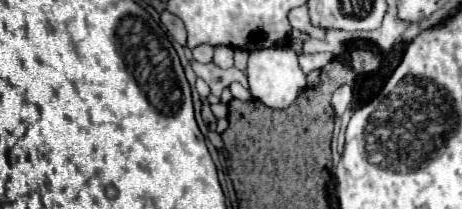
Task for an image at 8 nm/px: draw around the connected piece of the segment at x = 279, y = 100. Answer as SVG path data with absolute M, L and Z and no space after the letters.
M290 47L252 51L250 59L248 59L246 75L248 75L252 97L262 101L270 109L290 107L294 103L294 99L306 89L306 75L298 65L298 55Z

